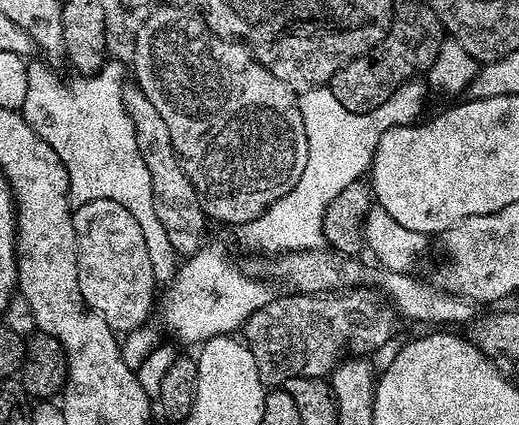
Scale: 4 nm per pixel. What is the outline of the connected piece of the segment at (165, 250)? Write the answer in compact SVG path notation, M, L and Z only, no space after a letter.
M29 64L26 75L26 99L22 110L26 123L43 141L54 147L56 154L68 172L68 197L73 206L85 205L94 199L110 199L122 203L142 227L146 239L146 252L150 255L150 267L154 267L157 282L171 283L178 270L178 255L170 244L170 235L154 211L154 187L150 183L150 171L146 171L146 159L138 151L138 139L134 135L134 123L124 110L124 100L117 86L96 79L80 79L77 85L68 86L48 65Z

